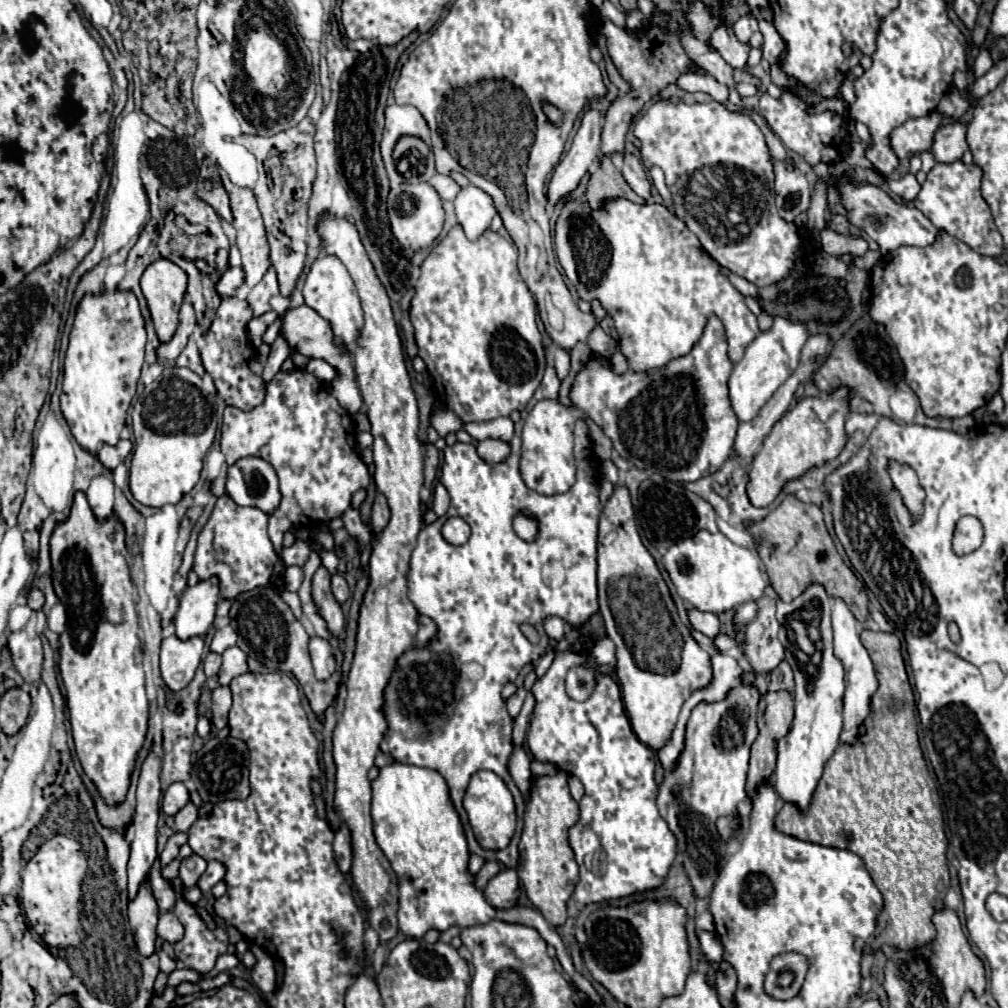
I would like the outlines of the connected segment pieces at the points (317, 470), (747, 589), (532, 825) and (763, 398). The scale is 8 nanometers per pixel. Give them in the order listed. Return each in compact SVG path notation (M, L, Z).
M306 369L278 371L268 383L266 399L252 411L226 407L222 423L222 453L232 465L240 457L256 455L272 463L282 491L280 507L270 515L268 535L274 551L282 551L282 535L304 523L328 523L350 507L354 491L368 487L368 467L356 453L356 429L346 409Z
M698 531L694 537L672 545L662 557L662 563L670 573L678 595L688 601L690 607L716 615L730 611L746 601L756 601L762 597L764 587L768 585L762 577L758 555L732 543L722 533Z
M558 771L552 777L532 777L524 809L524 831L518 845L518 877L528 899L542 911L552 927L566 921L566 901L578 883L578 865L568 845L568 829L578 817L580 809L568 791L568 775L564 771Z
M774 317L774 325L770 331L762 331L746 349L744 357L734 365L730 381L728 381L728 395L732 411L736 413L738 421L750 421L758 415L764 403L774 395L774 391L794 373L798 367L800 351L808 339L806 327L802 323L792 323L782 317Z

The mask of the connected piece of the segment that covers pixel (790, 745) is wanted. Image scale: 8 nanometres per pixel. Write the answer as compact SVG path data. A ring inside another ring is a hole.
M810 585L792 603L778 603L780 641L786 649L786 661L794 671L796 715L790 731L778 741L774 789L782 801L794 803L802 813L808 811L814 789L822 777L826 761L838 749L842 731L844 669L832 653L831 613L834 599L822 585ZM800 631L800 633L798 633Z

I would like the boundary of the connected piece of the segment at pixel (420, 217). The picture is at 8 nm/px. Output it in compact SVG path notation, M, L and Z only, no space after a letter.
M428 183L392 185L388 199L386 199L386 211L388 211L392 235L398 239L402 247L410 247L412 251L430 247L434 239L440 235L442 225L444 225L444 209L440 203L440 195Z

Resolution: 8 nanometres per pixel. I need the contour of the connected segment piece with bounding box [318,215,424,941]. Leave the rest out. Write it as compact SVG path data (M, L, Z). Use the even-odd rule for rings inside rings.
M332 215L320 219L318 225L320 237L322 237L322 249L328 255L336 255L348 269L350 277L354 279L354 285L358 289L360 301L362 301L362 309L364 309L364 327L356 339L356 347L352 347L352 355L354 355L354 369L356 369L356 383L360 387L360 395L364 405L368 407L368 419L370 419L370 433L374 437L372 443L372 457L374 457L374 483L376 489L386 497L388 505L390 505L390 521L386 525L386 529L380 533L380 537L374 541L372 547L372 555L370 555L370 563L368 563L368 573L370 573L370 583L368 589L364 593L362 599L362 607L360 607L360 619L358 619L358 635L356 635L356 651L354 651L354 661L352 661L352 669L348 673L346 679L346 689L348 689L348 697L346 697L346 707L342 713L342 719L338 721L336 729L334 729L334 763L336 763L336 797L334 797L334 805L338 809L338 813L342 815L344 823L350 827L352 831L352 847L354 847L354 861L352 861L352 879L360 891L360 897L364 899L366 907L368 907L368 917L370 917L370 925L380 933L382 941L388 941L396 935L396 911L398 911L398 883L396 883L396 875L394 869L390 867L390 861L386 859L386 855L382 855L382 851L378 849L374 835L372 835L372 819L370 819L370 781L368 781L368 769L374 765L374 757L378 753L378 745L382 741L382 735L386 731L386 719L382 713L382 693L384 687L392 675L394 663L396 659L410 649L418 631L418 611L412 605L412 601L408 599L408 587L406 587L406 575L408 575L408 561L410 561L410 553L416 547L416 537L418 531L422 527L422 507L420 507L420 487L424 483L424 473L422 473L422 461L424 455L420 451L420 441L418 441L418 407L416 407L416 397L414 391L410 387L410 377L406 362L404 359L402 340L399 330L396 329L394 317L392 317L392 309L390 309L390 299L380 283L380 279L376 277L376 271L366 255L366 249L358 237L358 231L352 223L348 223L346 219L336 219Z

